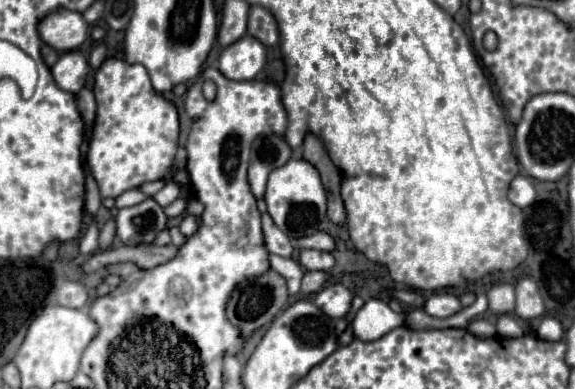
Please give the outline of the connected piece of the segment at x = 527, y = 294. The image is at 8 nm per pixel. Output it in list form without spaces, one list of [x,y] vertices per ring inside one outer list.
[[[523,277],[515,285],[515,295],[517,295],[517,307],[515,313],[525,319],[533,321],[535,317],[543,315],[543,299],[539,295],[539,287],[531,277]]]

